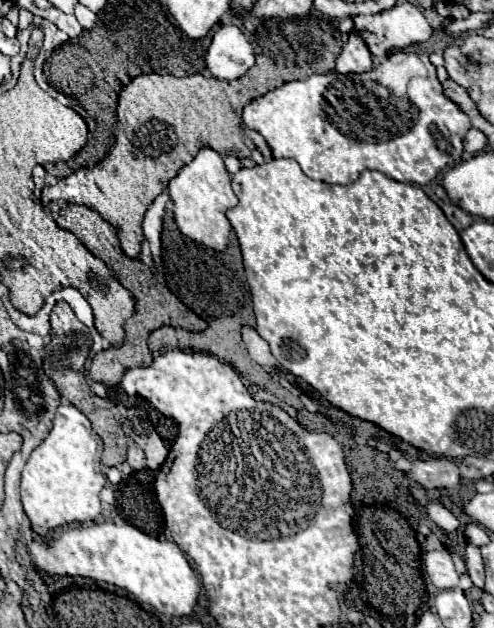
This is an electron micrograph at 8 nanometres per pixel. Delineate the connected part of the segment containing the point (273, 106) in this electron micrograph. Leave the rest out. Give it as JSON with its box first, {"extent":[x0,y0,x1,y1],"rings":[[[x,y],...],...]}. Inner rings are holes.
{"extent":[244,57,470,185],"rings":[[[420,57],[420,61],[426,65],[426,77],[410,79],[404,93],[386,87],[378,69],[360,75],[310,75],[304,81],[284,83],[244,107],[244,125],[266,139],[273,158],[296,159],[308,177],[330,185],[348,185],[358,179],[362,169],[382,171],[400,183],[426,185],[438,171],[462,161],[462,139],[470,129],[470,119],[456,103],[446,99],[434,65],[426,57]]]}

